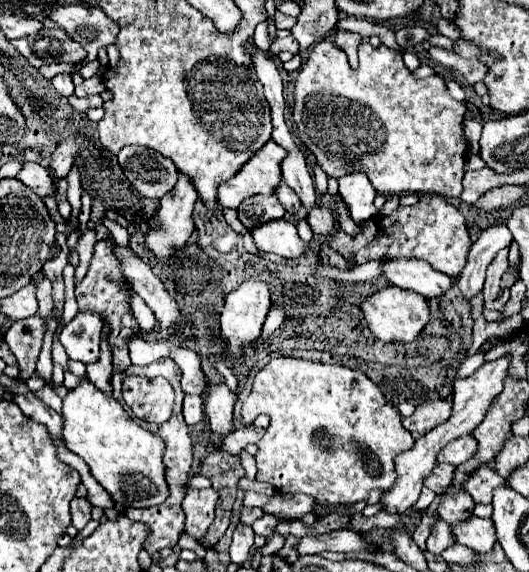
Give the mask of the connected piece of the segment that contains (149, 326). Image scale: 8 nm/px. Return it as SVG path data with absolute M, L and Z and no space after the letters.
M132 293L132 297L130 297L130 311L134 313L134 319L138 321L140 329L152 331L152 329L156 327L156 317L154 317L154 313L150 311L150 307L148 307L136 293Z

